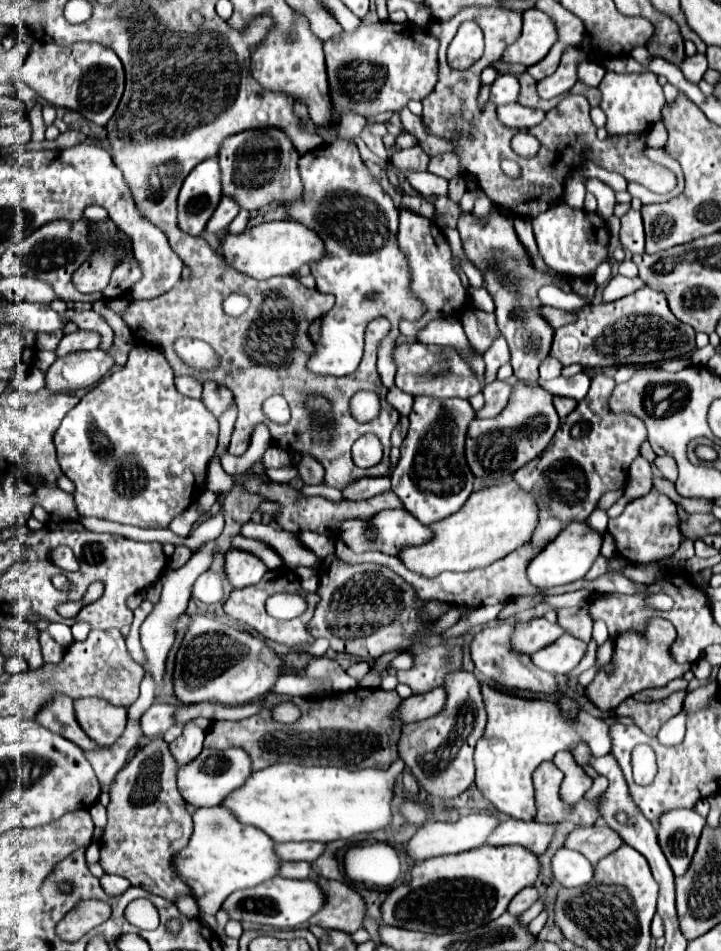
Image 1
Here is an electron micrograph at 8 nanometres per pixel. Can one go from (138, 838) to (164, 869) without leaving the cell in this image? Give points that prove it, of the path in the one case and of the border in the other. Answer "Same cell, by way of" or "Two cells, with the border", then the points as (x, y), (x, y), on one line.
Same cell, by way of (152, 858), (164, 866)

